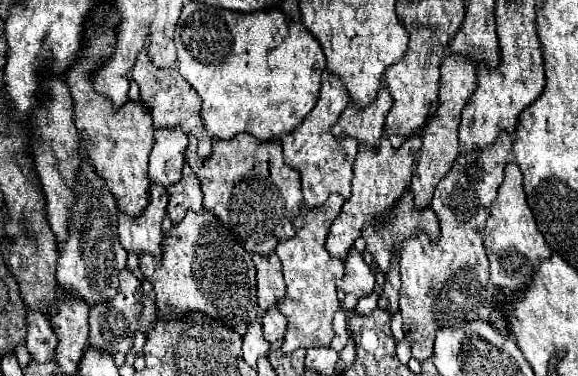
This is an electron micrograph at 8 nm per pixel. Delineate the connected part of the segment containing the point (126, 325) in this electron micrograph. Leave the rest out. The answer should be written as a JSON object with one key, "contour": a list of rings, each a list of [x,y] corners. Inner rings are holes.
{"contour":[[[122,271],[118,275],[120,287],[114,299],[100,303],[96,307],[90,307],[90,345],[96,351],[110,351],[110,355],[122,353],[128,355],[132,343],[134,343],[134,333],[138,331],[138,317],[142,311],[142,283],[132,271]]]}

